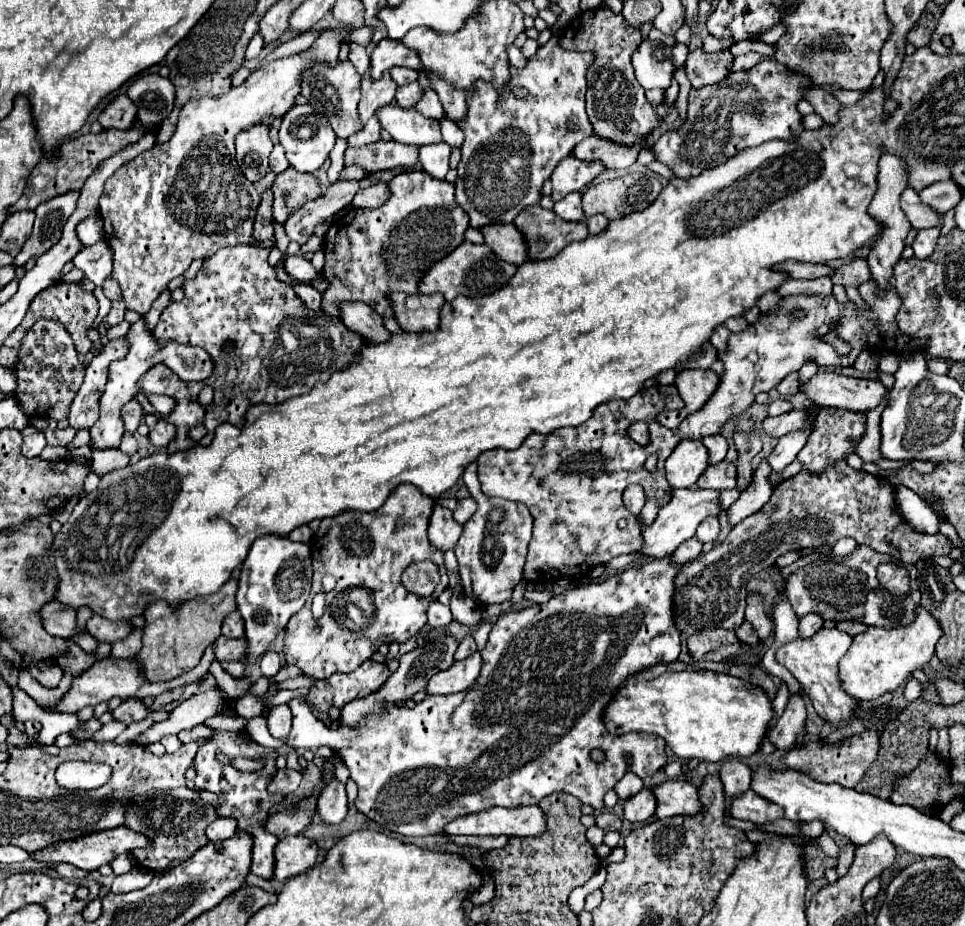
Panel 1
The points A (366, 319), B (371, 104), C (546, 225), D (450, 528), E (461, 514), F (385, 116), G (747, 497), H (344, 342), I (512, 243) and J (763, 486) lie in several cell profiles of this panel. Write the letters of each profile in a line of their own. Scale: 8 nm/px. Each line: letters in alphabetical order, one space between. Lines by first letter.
A
B
C
D
E
F
G J
H
I

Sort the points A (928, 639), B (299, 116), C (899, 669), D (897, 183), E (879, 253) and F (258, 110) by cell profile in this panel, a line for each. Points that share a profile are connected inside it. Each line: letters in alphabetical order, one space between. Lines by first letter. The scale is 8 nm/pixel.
A C
B
D E
F

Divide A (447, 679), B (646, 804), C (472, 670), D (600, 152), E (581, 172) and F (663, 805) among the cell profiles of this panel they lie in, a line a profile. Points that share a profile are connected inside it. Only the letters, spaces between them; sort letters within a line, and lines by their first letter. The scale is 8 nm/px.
A C
B
D
E
F

